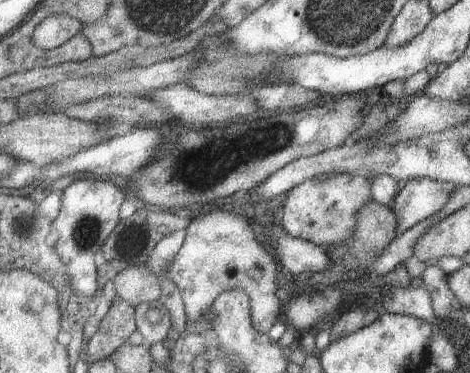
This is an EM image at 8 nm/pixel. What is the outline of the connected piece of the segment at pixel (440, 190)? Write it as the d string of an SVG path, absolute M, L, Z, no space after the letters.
M428 177L405 181L390 204L397 222L396 234L408 230L428 215L437 213L446 202L453 186Z

